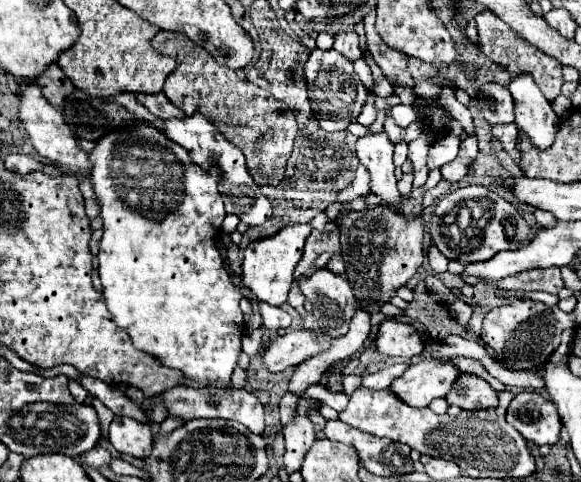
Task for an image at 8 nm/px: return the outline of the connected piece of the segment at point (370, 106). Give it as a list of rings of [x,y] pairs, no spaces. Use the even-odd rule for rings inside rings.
[[[369,90],[369,92],[367,92],[367,102],[365,102],[363,110],[361,110],[361,116],[357,118],[357,122],[359,122],[359,124],[363,124],[363,126],[371,126],[371,124],[375,122],[375,116],[377,116],[375,98],[377,98],[377,94]]]

